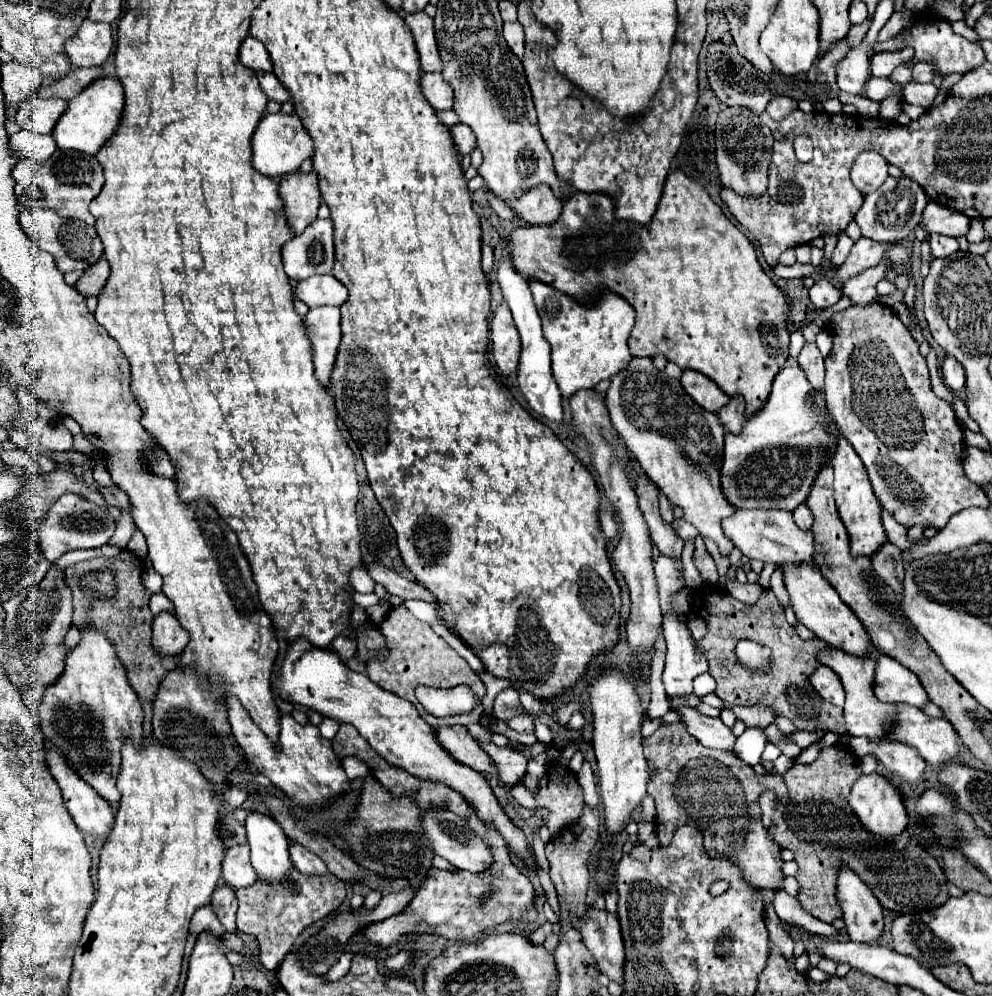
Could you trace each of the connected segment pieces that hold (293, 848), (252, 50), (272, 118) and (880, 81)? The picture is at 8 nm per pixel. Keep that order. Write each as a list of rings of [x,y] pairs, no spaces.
[[[296,842],[290,844],[290,858],[292,858],[296,870],[300,870],[302,874],[328,874],[324,860]]]
[[[250,36],[240,46],[240,62],[256,72],[272,72],[272,60],[268,58],[268,50],[256,38]]]
[[[268,114],[260,118],[260,124],[252,136],[252,166],[270,176],[270,178],[282,178],[288,172],[296,172],[300,164],[310,158],[314,152],[312,138],[306,134],[302,122],[294,114]]]
[[[872,76],[866,84],[866,96],[874,98],[874,100],[884,100],[886,96],[898,92],[902,88],[902,84],[890,80],[890,78],[876,78]]]

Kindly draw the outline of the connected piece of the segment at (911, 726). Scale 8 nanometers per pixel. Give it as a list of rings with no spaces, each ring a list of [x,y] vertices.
[[[898,706],[898,718],[896,726],[892,730],[892,740],[904,742],[918,750],[918,754],[930,764],[930,766],[944,766],[948,762],[956,760],[956,754],[960,752],[960,738],[954,730],[954,726],[946,718],[930,718],[916,706]]]

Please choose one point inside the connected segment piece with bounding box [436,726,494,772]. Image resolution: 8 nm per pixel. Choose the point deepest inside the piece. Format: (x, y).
(455, 739)

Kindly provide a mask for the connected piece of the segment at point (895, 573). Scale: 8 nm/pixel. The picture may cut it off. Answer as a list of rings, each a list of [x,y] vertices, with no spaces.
[[[886,542],[886,546],[880,546],[876,550],[872,556],[872,568],[894,592],[902,592],[900,586],[904,578],[904,564],[900,562],[900,550],[896,550],[892,542]]]

